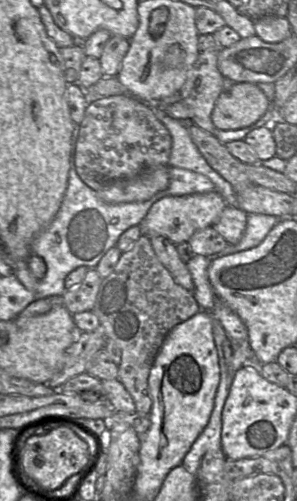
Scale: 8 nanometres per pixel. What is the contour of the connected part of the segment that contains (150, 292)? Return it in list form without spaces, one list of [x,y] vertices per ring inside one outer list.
[[[145,234],[121,254],[111,274],[102,280],[92,311],[108,340],[113,340],[121,349],[117,379],[131,395],[136,412],[150,414],[149,376],[168,333],[201,310],[193,293],[178,284],[161,263],[151,238]]]

